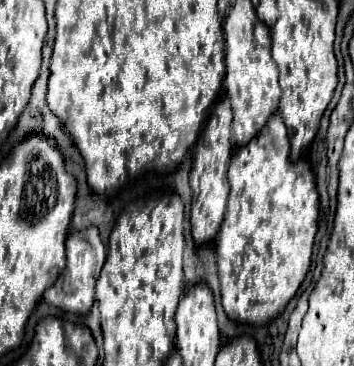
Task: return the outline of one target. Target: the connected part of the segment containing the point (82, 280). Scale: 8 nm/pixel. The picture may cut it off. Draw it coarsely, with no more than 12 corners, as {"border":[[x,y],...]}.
{"border":[[96,227],[70,233],[66,269],[44,301],[88,313],[106,247]]}

